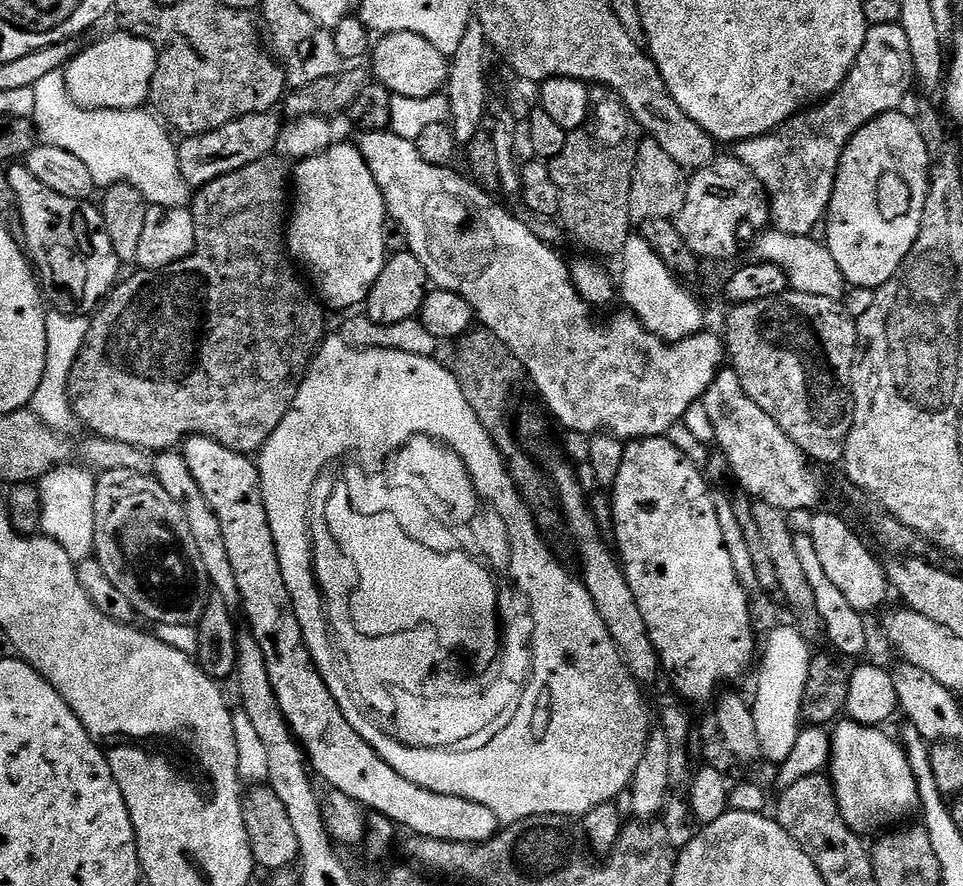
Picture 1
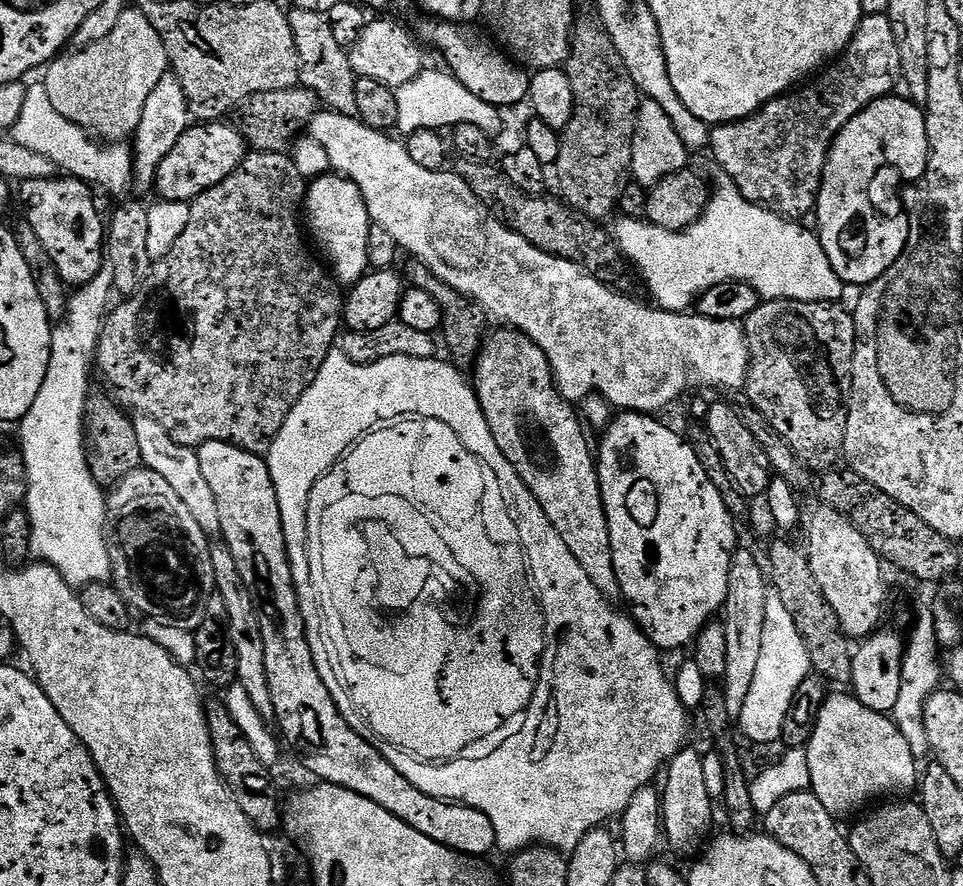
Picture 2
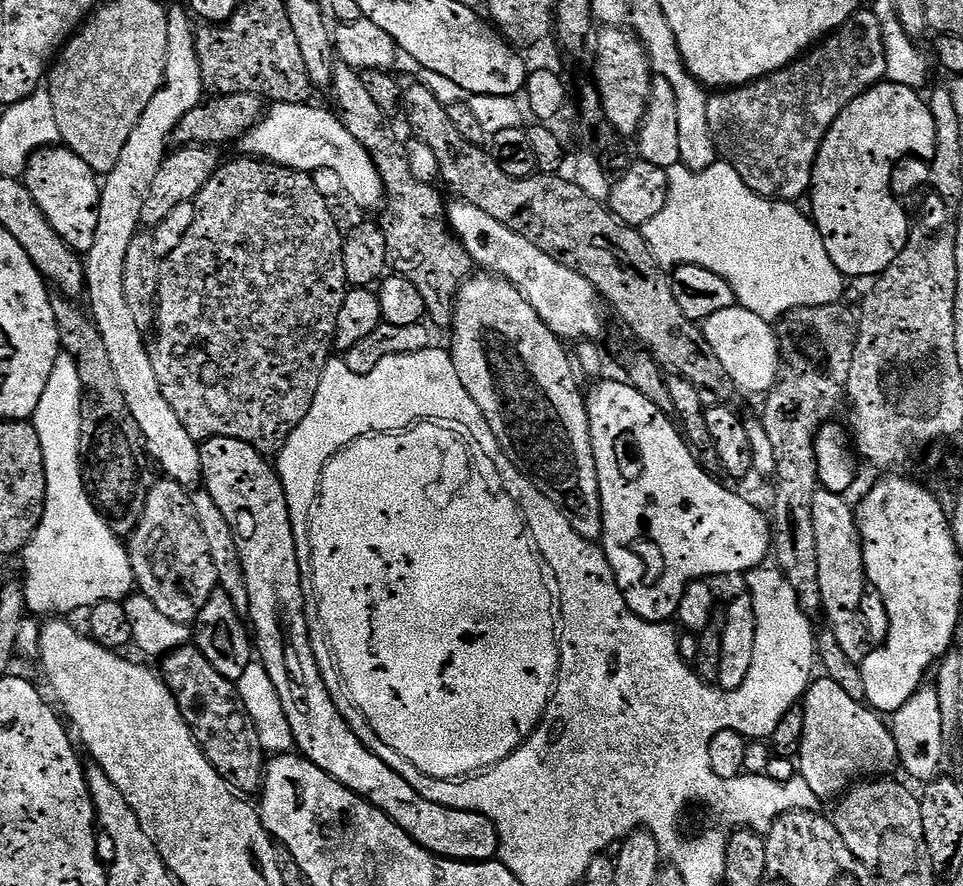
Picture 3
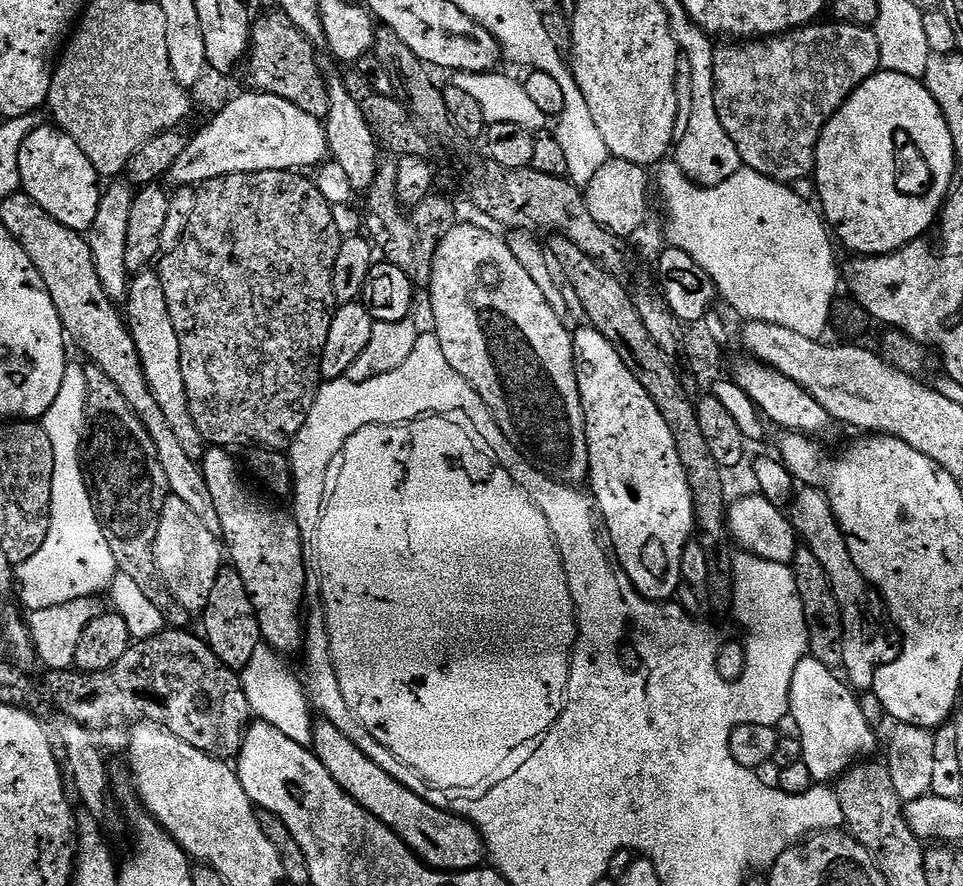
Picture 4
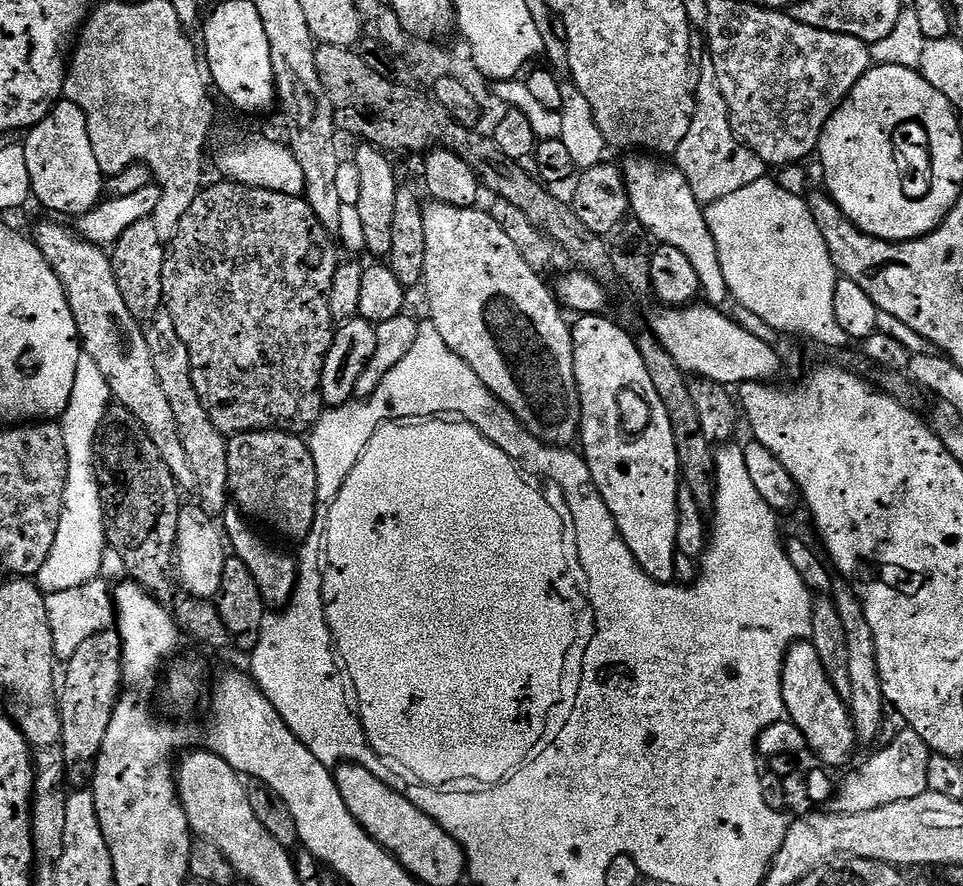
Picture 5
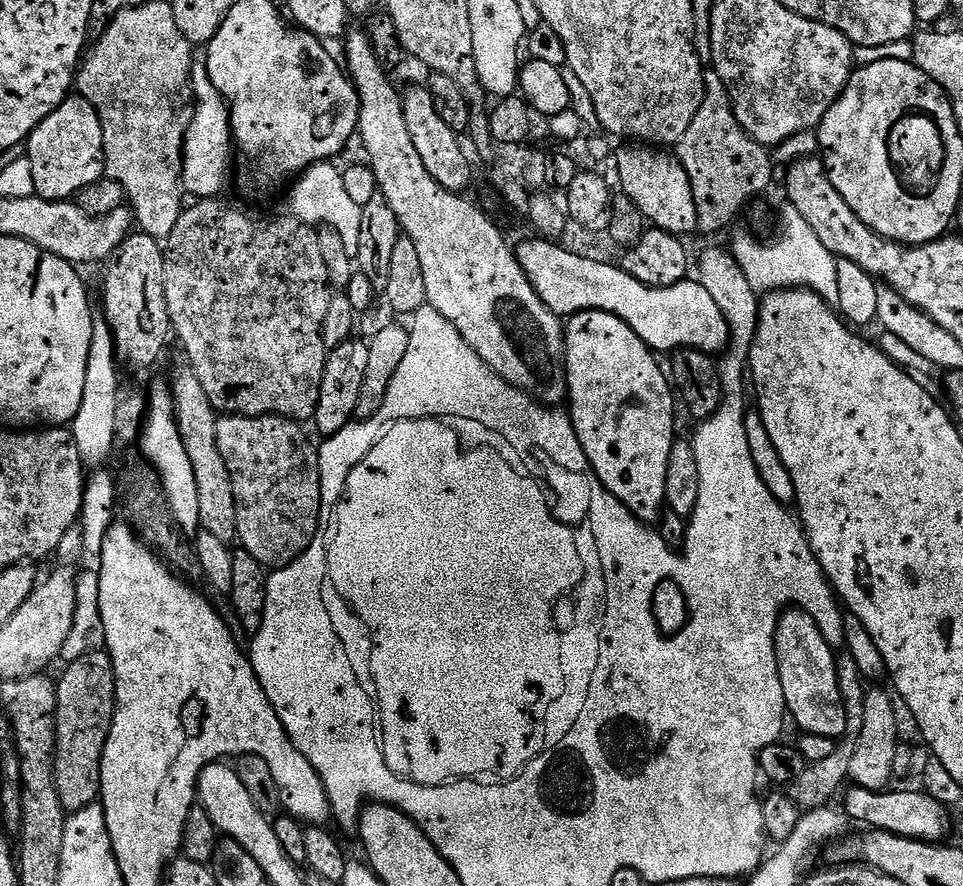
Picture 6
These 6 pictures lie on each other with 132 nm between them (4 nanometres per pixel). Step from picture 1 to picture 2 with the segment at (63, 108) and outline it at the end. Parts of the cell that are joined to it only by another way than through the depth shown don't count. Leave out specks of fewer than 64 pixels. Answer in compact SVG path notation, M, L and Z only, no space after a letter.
M36 82L36 85L28 88L22 115L11 128L10 138L18 142L18 146L26 146L27 149L50 158L50 162L54 162L61 173L97 189L105 188L116 196L122 195L128 184L130 188L133 183L133 149L124 142L97 142L83 128L70 122L70 118L62 118L62 114L58 114L58 110L50 106L50 94L46 94L43 83Z

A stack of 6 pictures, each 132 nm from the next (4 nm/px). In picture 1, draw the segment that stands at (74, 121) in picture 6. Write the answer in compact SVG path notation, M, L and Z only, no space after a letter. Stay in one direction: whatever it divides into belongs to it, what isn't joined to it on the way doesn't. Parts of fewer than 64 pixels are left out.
M16 162L7 169L24 227L23 247L34 265L42 295L57 312L87 317L104 303L121 279L122 263L103 225L103 211L95 203L54 194L34 174Z

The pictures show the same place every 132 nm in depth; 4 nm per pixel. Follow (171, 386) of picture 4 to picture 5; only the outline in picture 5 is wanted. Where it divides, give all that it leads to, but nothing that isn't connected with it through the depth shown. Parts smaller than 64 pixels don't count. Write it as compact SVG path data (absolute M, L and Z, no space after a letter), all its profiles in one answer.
M166 310L157 311L147 323L145 336L150 347L154 370L157 371L158 382L162 383L162 390L165 391L177 419L178 434L181 435L186 458L189 459L190 468L195 476L194 492L198 494L196 498L200 508L211 516L223 515L230 504L227 437L210 421L209 412L198 398L190 367L189 350L179 337L173 319Z

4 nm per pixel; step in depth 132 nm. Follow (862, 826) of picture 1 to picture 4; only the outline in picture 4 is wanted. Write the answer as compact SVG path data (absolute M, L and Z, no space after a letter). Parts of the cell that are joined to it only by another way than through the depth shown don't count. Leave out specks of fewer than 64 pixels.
M810 654L798 662L798 670L794 670L788 711L790 720L796 723L794 732L802 746L802 759L809 767L813 781L835 781L857 762L871 757L868 755L878 744L878 737L874 730L870 730L862 714L857 693L833 669Z

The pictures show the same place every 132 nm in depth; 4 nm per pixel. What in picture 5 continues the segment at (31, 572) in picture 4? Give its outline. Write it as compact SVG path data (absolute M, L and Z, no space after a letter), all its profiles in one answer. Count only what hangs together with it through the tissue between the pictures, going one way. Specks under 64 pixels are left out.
M82 354L78 358L78 370L74 370L74 394L70 394L70 402L59 421L66 438L68 473L58 534L46 562L42 562L42 570L34 577L40 591L45 594L58 590L74 590L74 586L82 586L101 575L104 548L106 552L106 521L104 503L100 497L100 483L96 481L94 446L98 426L102 426L102 418L108 413L113 400L110 386L102 375L102 370L98 370L94 358Z

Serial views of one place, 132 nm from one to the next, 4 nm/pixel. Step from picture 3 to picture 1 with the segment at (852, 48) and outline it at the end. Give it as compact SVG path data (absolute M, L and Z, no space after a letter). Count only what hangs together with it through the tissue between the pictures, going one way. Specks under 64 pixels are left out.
M901 24L871 25L856 65L837 92L793 116L781 128L735 145L736 159L751 170L768 192L770 224L775 231L812 236L815 228L825 223L838 166L850 138L876 116L897 111L912 84L914 88L915 74L910 38L906 38Z

